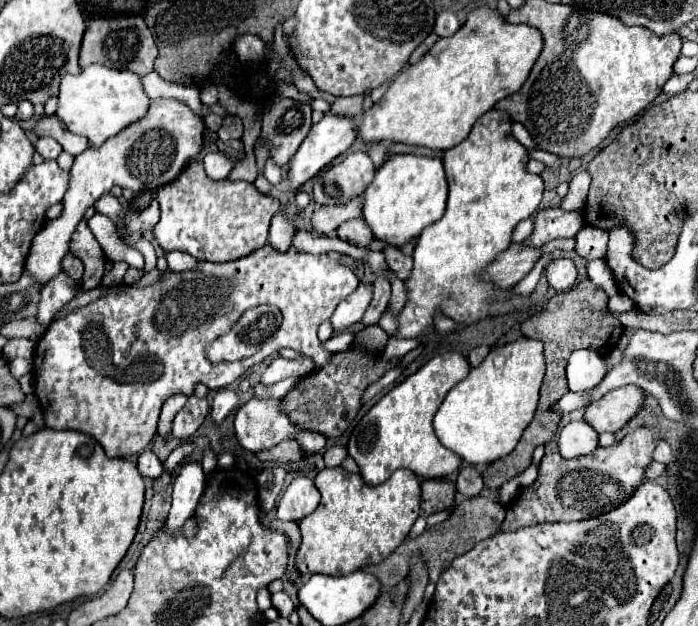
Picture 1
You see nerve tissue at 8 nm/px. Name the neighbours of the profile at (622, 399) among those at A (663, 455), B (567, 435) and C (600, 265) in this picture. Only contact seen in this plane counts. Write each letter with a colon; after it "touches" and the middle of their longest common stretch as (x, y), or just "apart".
A: apart
B: touches (591, 426)
C: apart

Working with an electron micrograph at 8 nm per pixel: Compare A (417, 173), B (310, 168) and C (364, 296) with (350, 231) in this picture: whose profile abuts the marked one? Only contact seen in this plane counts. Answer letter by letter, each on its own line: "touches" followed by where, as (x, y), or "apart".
A: touches (368, 226)
B: apart
C: apart

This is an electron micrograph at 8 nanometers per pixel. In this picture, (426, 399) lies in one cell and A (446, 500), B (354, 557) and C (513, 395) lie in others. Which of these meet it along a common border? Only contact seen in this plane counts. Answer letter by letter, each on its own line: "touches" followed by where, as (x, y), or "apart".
A: touches (433, 478)
B: touches (389, 476)
C: touches (435, 413)

